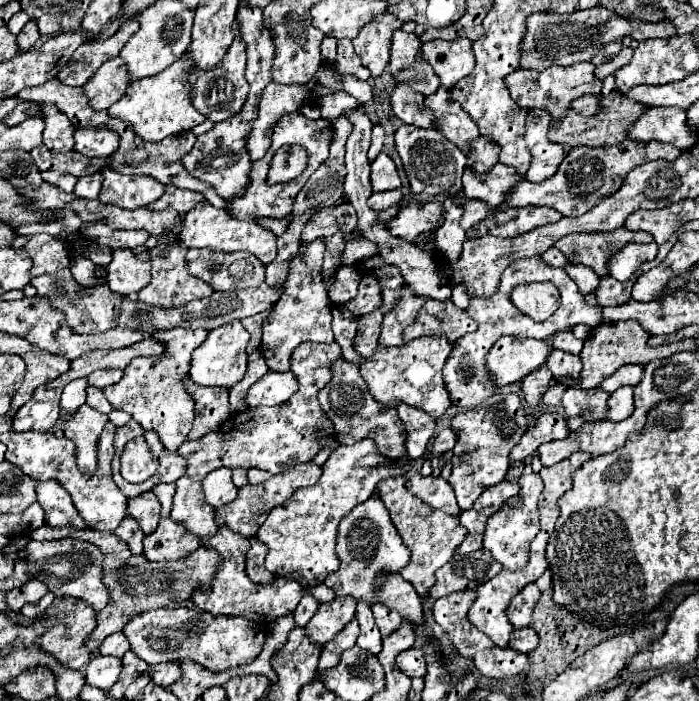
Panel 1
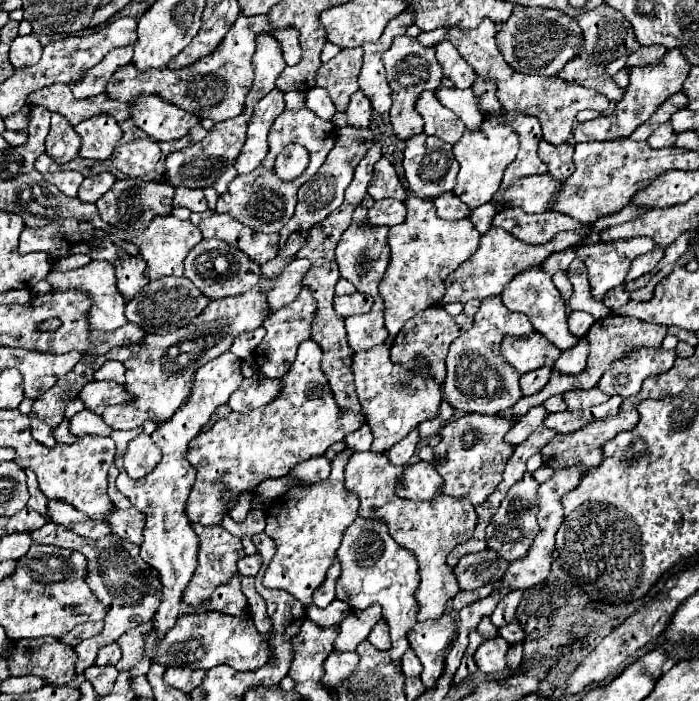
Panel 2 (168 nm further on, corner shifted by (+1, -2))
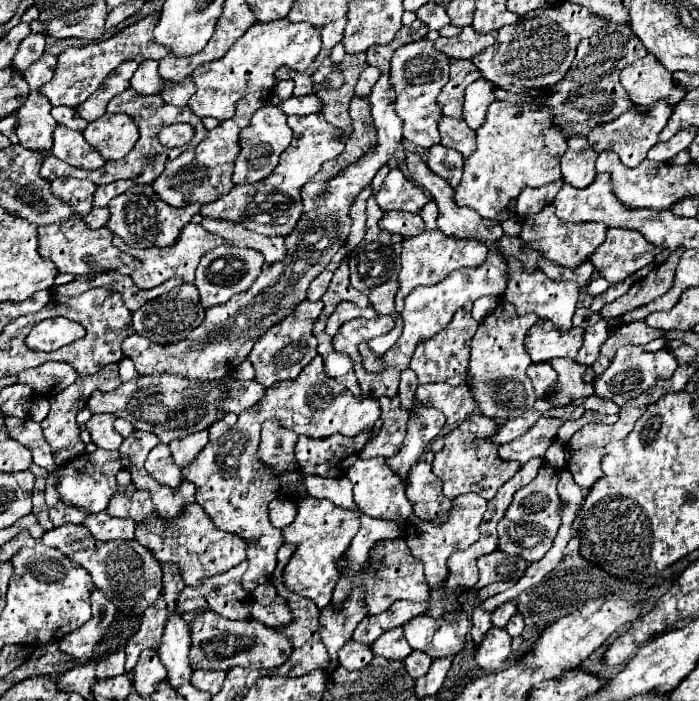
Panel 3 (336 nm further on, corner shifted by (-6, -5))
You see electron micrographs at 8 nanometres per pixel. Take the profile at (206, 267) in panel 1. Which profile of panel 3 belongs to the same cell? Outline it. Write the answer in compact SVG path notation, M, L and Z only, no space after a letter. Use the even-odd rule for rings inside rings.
M220 245L214 247L212 251L208 251L202 259L200 265L196 269L196 289L200 291L200 303L204 309L218 305L218 303L226 303L232 295L248 291L252 287L252 283L256 281L256 277L260 275L264 265L264 257L254 251L254 249L238 249L232 245Z

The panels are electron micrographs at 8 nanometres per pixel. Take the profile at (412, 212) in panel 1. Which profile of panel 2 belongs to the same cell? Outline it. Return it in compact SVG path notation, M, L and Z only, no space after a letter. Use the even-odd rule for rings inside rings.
M409 196L405 206L405 222L389 230L391 262L379 284L379 294L385 300L385 324L389 334L397 334L409 318L429 308L445 294L445 278L477 252L481 238L469 220L439 220L433 200Z

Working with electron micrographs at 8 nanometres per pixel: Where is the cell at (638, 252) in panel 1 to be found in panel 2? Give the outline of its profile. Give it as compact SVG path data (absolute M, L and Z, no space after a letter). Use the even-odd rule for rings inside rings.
M655 246L651 252L647 252L643 256L637 256L633 260L633 264L631 264L631 270L627 274L627 280L637 280L639 276L651 272L659 264L659 260L663 258L663 254L665 254L665 250L661 246Z

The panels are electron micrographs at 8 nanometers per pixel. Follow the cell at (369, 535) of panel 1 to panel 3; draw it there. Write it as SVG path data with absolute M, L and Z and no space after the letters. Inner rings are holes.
M382 539L368 551L368 569L362 585L364 585L364 603L371 615L386 611L399 599L426 603L430 597L428 583L424 579L424 569L420 567L420 561L412 557L412 553L406 549L404 539Z

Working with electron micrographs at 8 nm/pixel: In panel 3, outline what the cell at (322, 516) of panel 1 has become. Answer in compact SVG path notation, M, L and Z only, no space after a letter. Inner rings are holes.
M304 497L298 503L296 519L282 529L284 543L294 543L296 551L292 553L288 565L284 567L284 585L288 591L312 599L320 609L324 609L332 599L332 589L338 581L338 559L350 547L352 537L360 529L360 511L344 509L334 505L328 499Z

